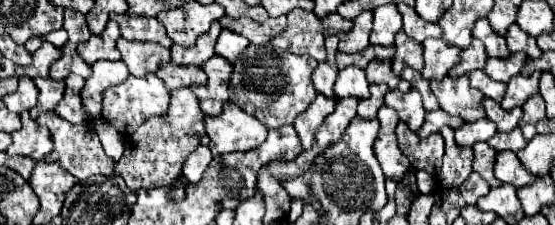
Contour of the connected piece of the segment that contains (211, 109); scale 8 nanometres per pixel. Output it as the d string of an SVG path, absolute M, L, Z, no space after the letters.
M214 55L202 65L202 71L208 75L206 87L192 87L200 101L200 109L206 115L218 115L222 113L224 103L228 101L228 87L230 87L230 75L232 65L226 63L226 59Z

